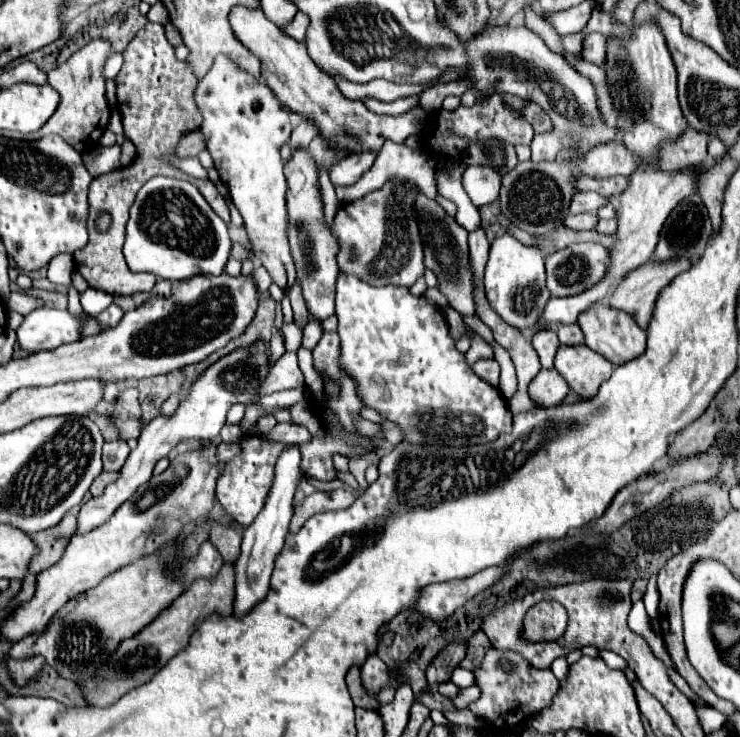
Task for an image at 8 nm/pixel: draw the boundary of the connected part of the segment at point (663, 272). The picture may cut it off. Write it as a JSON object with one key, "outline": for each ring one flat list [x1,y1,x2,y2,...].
{"outline":[[649,260,647,264,643,264,641,268,629,272,617,286,617,290,603,300,603,304,609,304,611,308,617,308,617,310,623,310,623,312,629,312,633,314,633,320,637,320,637,326,647,330,647,324,649,324,649,318,653,314,653,306,655,306,655,300,659,296,659,292,677,276,681,274,683,270,687,270,691,266,689,260,671,260,671,262,665,262,665,264,657,264,655,260]]}

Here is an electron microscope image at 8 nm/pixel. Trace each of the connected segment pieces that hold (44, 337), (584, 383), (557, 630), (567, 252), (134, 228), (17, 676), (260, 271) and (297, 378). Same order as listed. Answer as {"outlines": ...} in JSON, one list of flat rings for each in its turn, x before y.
{"outlines":[[[37,308,25,316,17,330,21,348,29,352,53,350,81,338,81,318,55,308]],[[559,346,555,370,581,400,587,400,597,394,597,388,605,380,609,380,613,364,587,346]],[[541,600,531,606,523,620,527,642,549,642,563,636,567,628,567,612,555,600]],[[585,242,585,244,571,244,565,250,553,252,545,258,545,270,547,270,547,288,551,296,575,296,579,292,585,292,587,288,595,286,609,268,609,250,601,244]],[[155,176,139,192,131,206,123,256,133,272,149,272,171,282,197,274,221,274,231,252,227,224,211,210,201,192,177,178]],[[7,656,5,664,9,668,9,676,13,678,15,686,25,688,31,680,35,680,39,676,39,672,45,666,45,658,43,656,29,656,23,660,13,660]],[[263,266,255,269,253,272,255,283,257,284,258,292,265,292,268,291,270,285,272,284,272,278,265,270]],[[283,354,277,364,269,370,265,382,261,384,261,394,257,394,251,402,257,402,261,396,279,390,291,390,303,386,303,372,297,366,297,354]]]}

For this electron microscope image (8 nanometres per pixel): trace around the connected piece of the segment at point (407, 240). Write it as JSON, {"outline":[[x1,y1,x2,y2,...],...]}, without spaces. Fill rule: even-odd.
{"outline":[[389,178,379,190,373,190,359,200,339,206,333,220,333,232,339,236,341,242,341,252,337,256,341,270,373,286,395,284,409,288,417,278,423,276,423,244,419,236,417,214,411,210,415,208,417,190,419,188,411,180],[353,252,357,252,355,258,351,258]]}

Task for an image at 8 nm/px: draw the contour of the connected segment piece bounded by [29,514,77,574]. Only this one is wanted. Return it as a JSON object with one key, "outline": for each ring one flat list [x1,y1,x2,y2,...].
{"outline":[[65,514,65,518,57,526,31,534,31,540,37,544,39,554,33,558,29,572,39,574,45,568,51,568,53,564,57,564,57,560,61,560,75,530,77,530,75,514]]}

